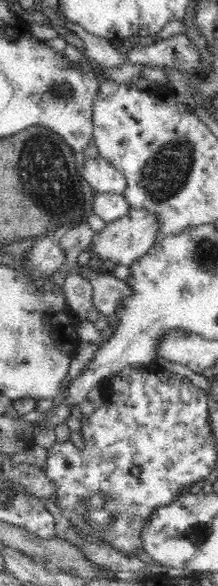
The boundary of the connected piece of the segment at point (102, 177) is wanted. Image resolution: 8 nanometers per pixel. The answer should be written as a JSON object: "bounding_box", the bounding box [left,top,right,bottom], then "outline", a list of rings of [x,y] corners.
{"bounding_box":[84,157,127,193],"outline":[[[103,157],[88,158],[84,163],[84,177],[88,181],[88,187],[96,193],[123,193],[127,186],[123,174],[112,168]]]}

